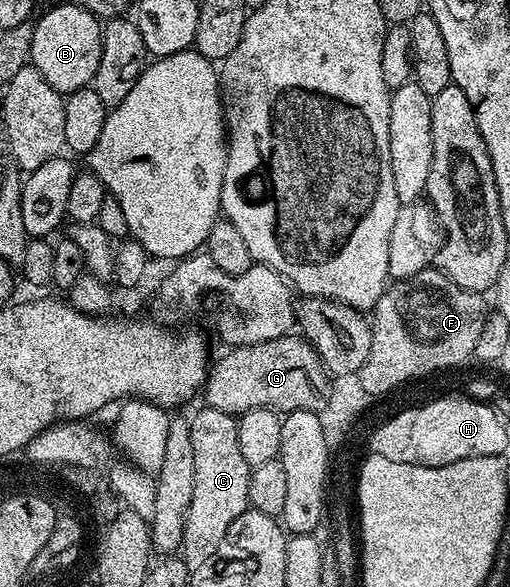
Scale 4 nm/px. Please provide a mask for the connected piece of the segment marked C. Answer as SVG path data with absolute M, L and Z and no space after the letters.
M206 405L200 407L200 411L196 415L190 416L191 436L193 437L193 469L195 472L193 473L193 497L187 506L181 544L181 558L191 569L206 568L208 566L206 563L222 547L225 547L229 525L233 525L233 521L237 521L237 517L241 517L241 513L248 510L247 498L249 497L249 477L251 476L251 467L245 461L245 456L241 454L241 448L237 445L238 418L229 413L221 413L221 409L213 409Z

